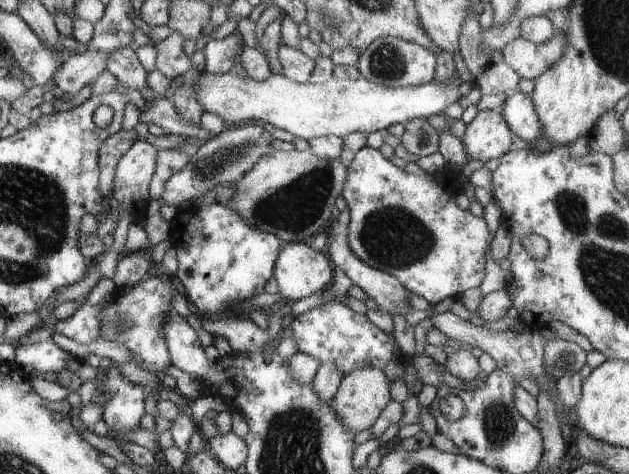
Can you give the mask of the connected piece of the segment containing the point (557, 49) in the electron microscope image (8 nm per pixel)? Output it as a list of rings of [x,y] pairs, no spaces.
[[[566,27],[558,29],[549,40],[534,43],[524,38],[513,39],[503,47],[504,61],[525,80],[536,81],[552,64],[555,64],[567,48]]]

